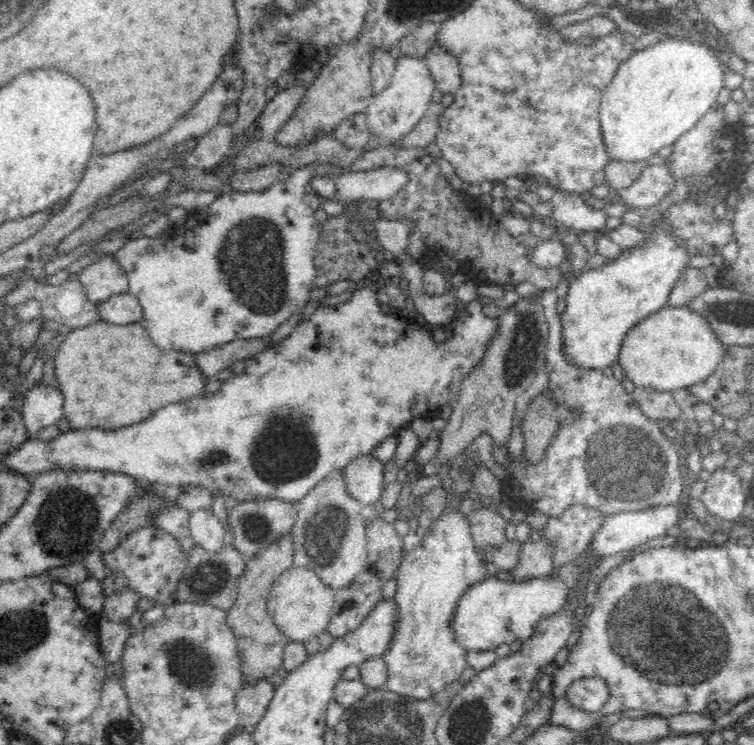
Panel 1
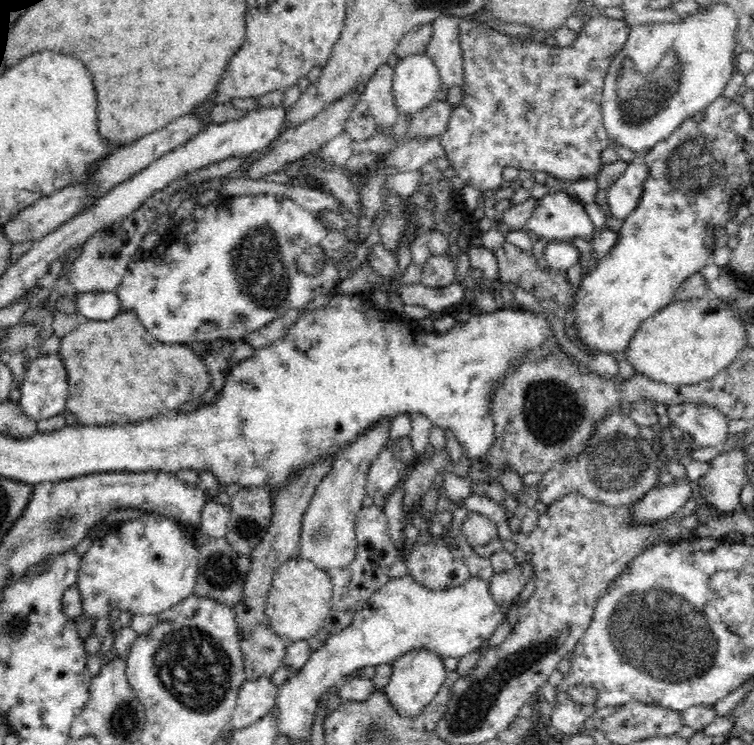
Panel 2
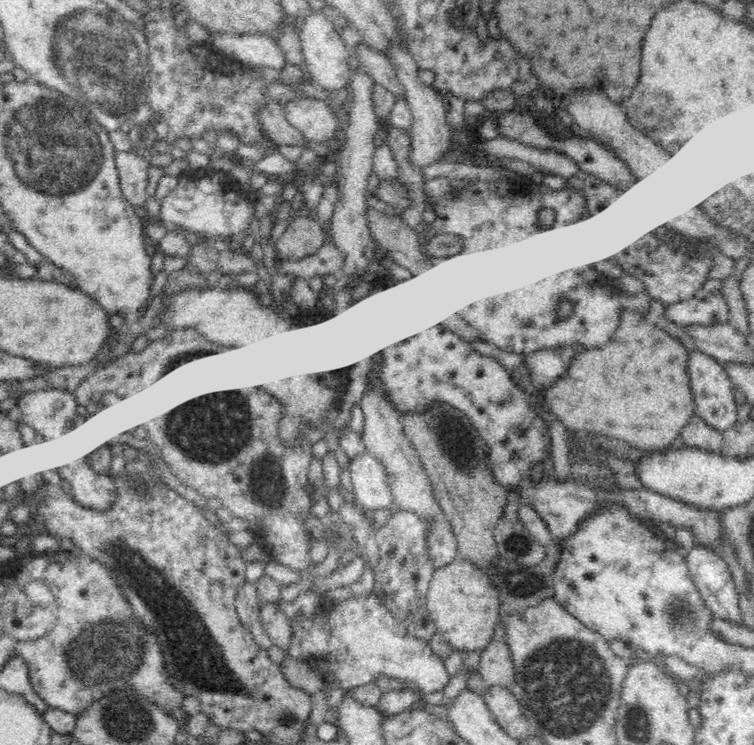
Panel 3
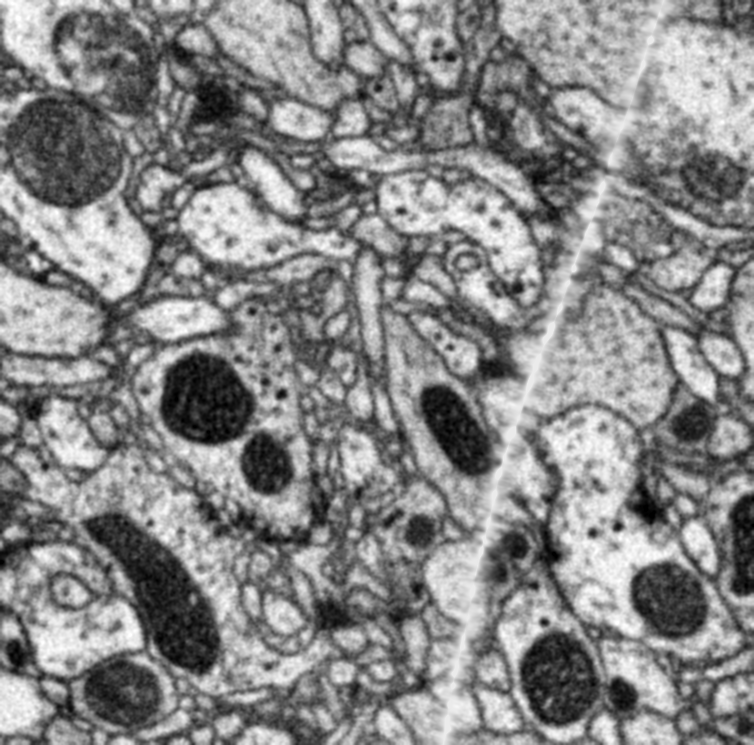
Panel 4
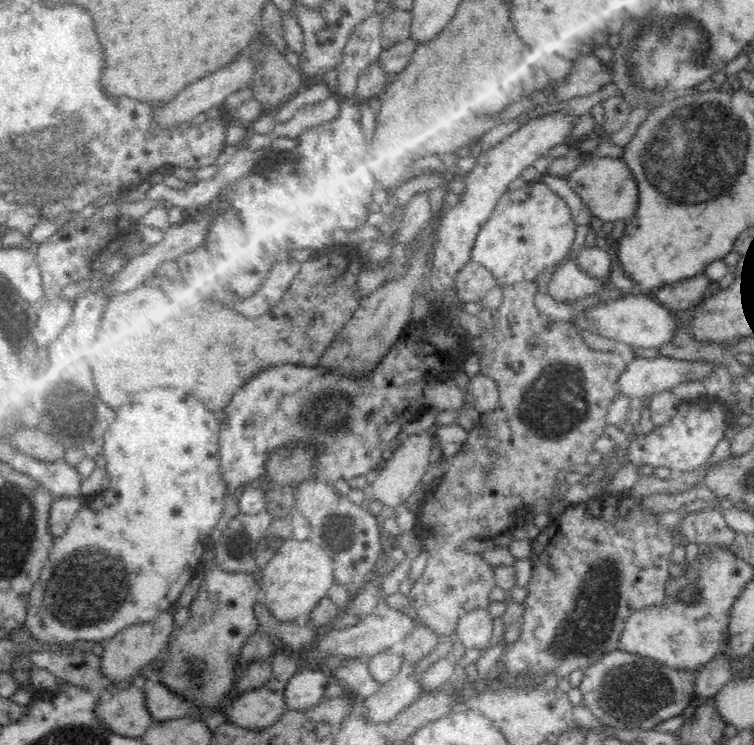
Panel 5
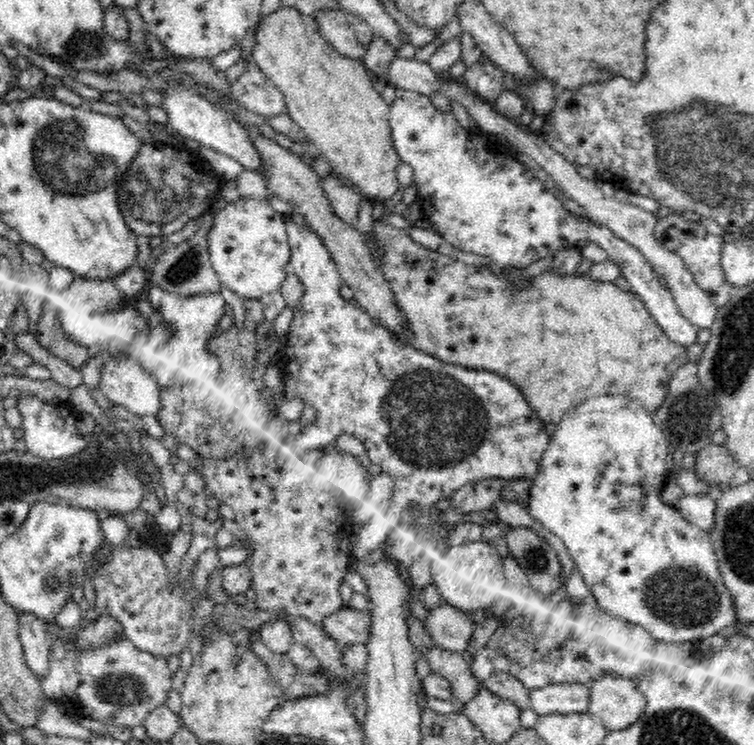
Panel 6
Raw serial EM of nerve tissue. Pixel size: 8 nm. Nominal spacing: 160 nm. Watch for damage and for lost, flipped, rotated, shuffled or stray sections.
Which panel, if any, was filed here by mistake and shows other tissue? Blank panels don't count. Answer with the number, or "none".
none

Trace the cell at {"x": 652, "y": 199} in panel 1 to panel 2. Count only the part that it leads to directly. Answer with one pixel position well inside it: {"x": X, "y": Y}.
{"x": 623, "y": 197}

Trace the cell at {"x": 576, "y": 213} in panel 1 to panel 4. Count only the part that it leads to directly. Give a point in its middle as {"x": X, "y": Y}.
{"x": 228, "y": 226}

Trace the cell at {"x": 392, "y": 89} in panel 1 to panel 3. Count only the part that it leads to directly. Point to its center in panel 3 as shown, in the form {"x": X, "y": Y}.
{"x": 326, "y": 55}

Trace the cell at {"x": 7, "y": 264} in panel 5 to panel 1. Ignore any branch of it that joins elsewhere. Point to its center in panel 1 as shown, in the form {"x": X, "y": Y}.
{"x": 124, "y": 308}

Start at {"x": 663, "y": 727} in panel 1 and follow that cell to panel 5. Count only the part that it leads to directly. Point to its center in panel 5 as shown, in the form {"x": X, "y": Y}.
{"x": 625, "y": 691}

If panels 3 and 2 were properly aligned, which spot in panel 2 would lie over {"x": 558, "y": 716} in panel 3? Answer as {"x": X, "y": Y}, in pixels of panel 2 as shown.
{"x": 202, "y": 702}

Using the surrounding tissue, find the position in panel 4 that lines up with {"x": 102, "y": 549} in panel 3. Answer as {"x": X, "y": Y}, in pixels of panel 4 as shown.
{"x": 98, "y": 530}

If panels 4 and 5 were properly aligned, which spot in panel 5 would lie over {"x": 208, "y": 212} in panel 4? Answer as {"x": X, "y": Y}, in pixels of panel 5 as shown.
{"x": 553, "y": 214}

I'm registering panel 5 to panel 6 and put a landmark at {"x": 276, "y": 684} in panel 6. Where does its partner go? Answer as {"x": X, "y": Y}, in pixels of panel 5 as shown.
{"x": 477, "y": 683}

